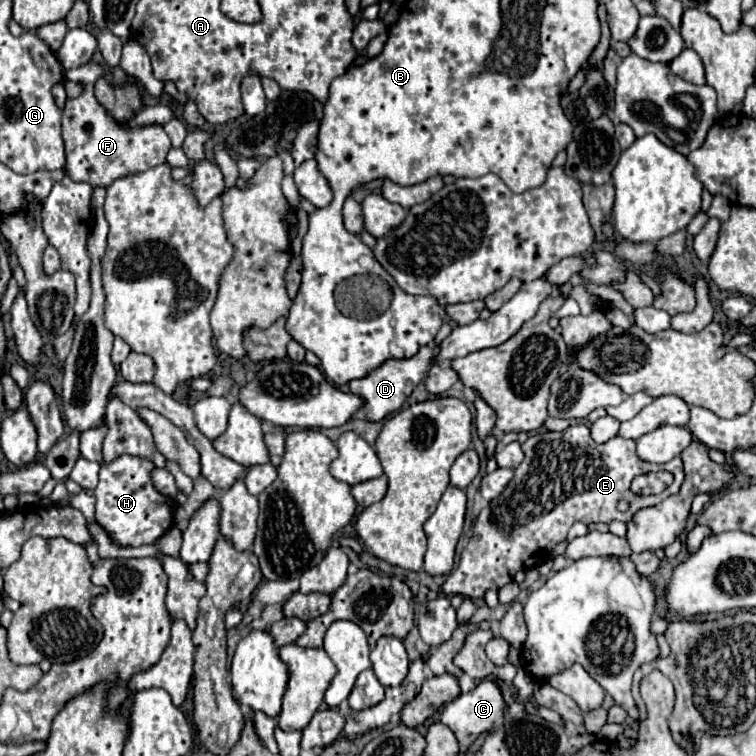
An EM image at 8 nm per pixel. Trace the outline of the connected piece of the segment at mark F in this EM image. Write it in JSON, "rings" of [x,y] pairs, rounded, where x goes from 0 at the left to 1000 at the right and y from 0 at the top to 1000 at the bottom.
{"rings":[[[114,83],[103,91],[93,91],[87,102],[93,107],[108,107],[111,123],[101,131],[87,131],[82,147],[82,181],[87,194],[87,229],[98,239],[119,242],[122,247],[143,247],[151,237],[167,234],[169,229],[188,229],[190,224],[206,221],[220,213],[225,197],[225,184],[212,165],[196,168],[169,168],[153,163],[138,142],[124,131],[124,107],[135,99],[130,83]]]}

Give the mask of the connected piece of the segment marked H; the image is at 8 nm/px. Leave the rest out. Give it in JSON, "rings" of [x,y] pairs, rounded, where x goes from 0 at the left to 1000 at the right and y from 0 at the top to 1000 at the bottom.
{"rings":[[[130,562],[127,567],[116,567],[106,575],[106,602],[116,610],[132,612],[132,636],[124,647],[127,652],[127,692],[143,700],[146,710],[159,721],[201,721],[206,713],[222,705],[230,697],[230,660],[217,657],[201,642],[204,612],[190,604],[159,602],[148,612],[138,612],[135,607],[135,583],[143,573],[143,562]]]}

